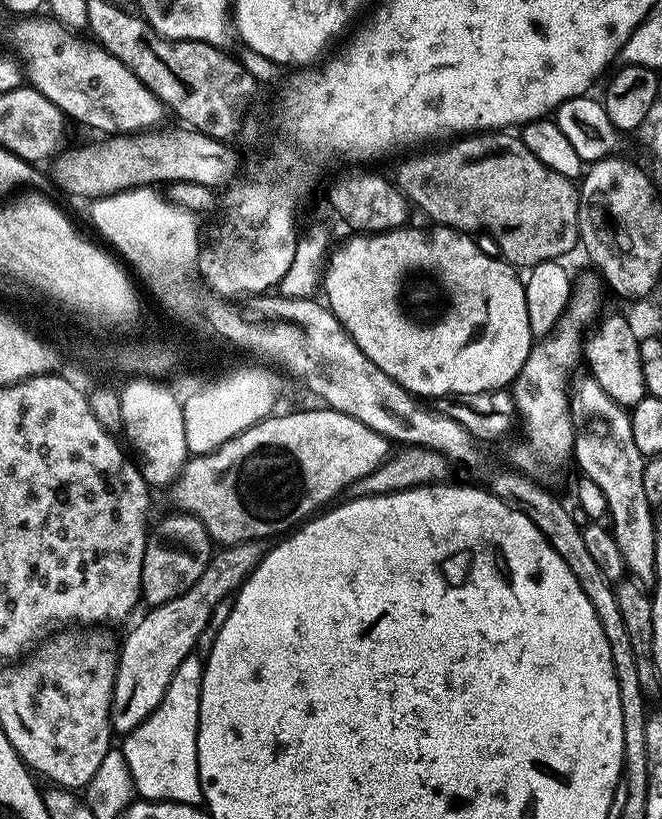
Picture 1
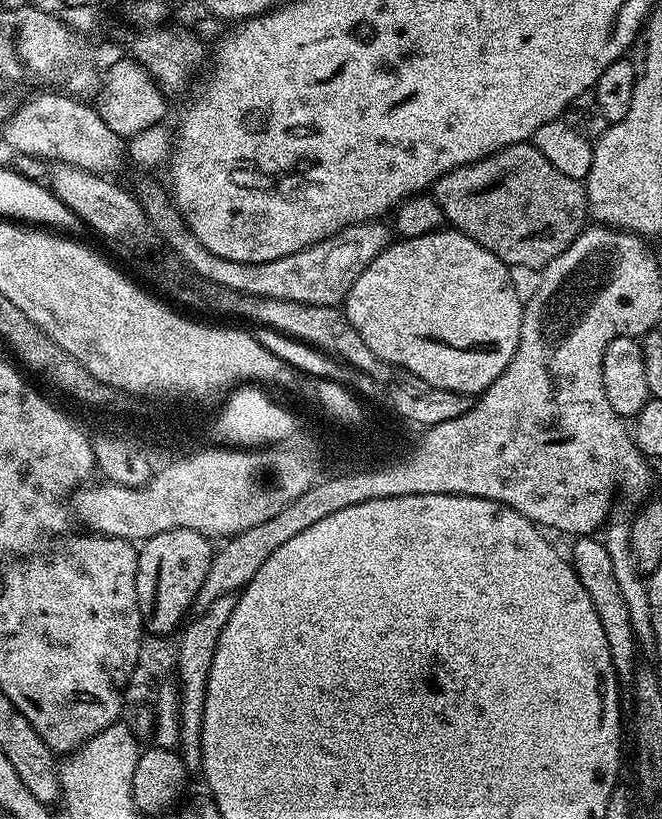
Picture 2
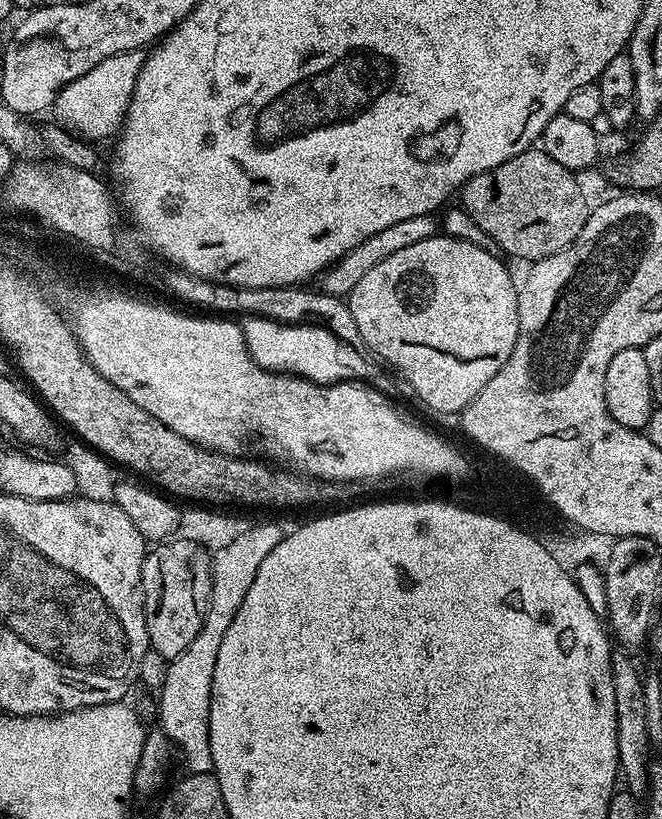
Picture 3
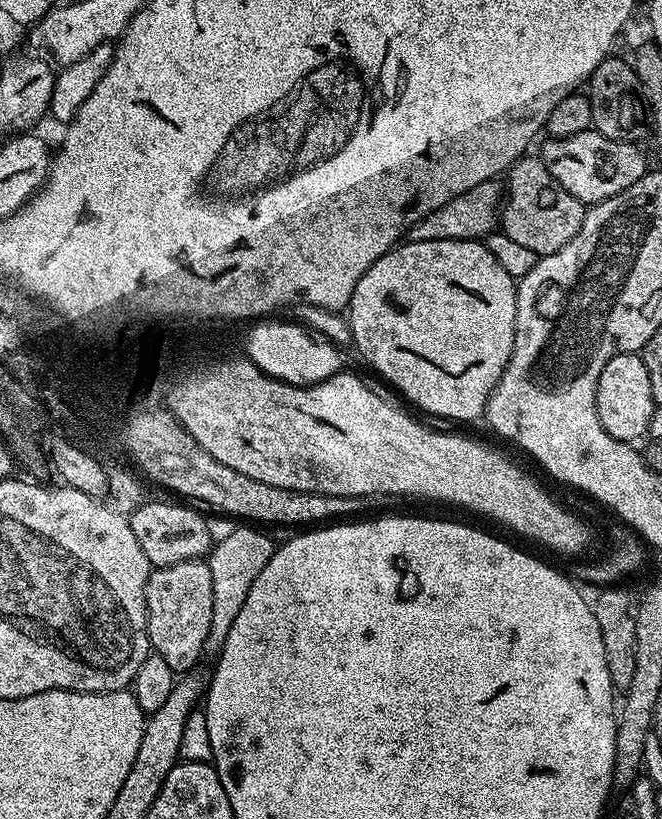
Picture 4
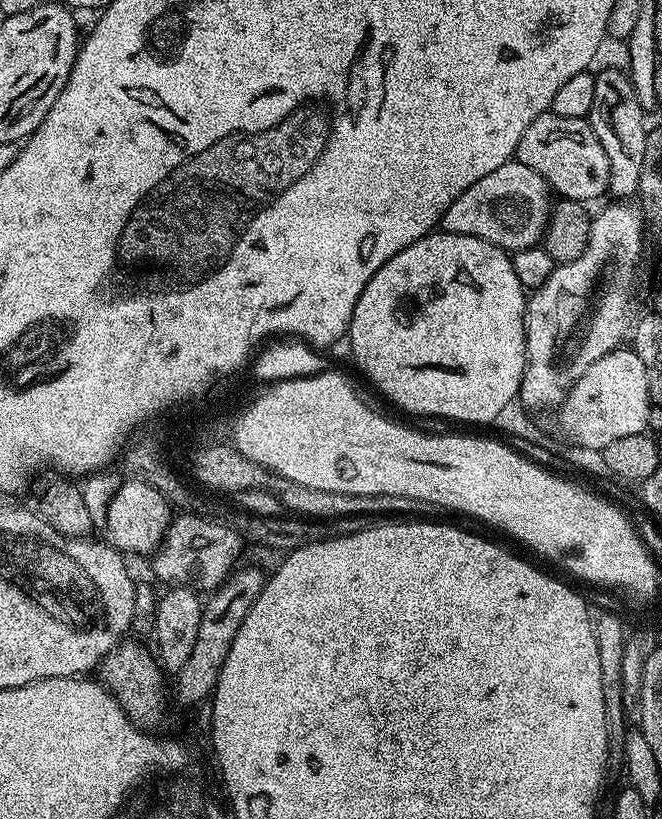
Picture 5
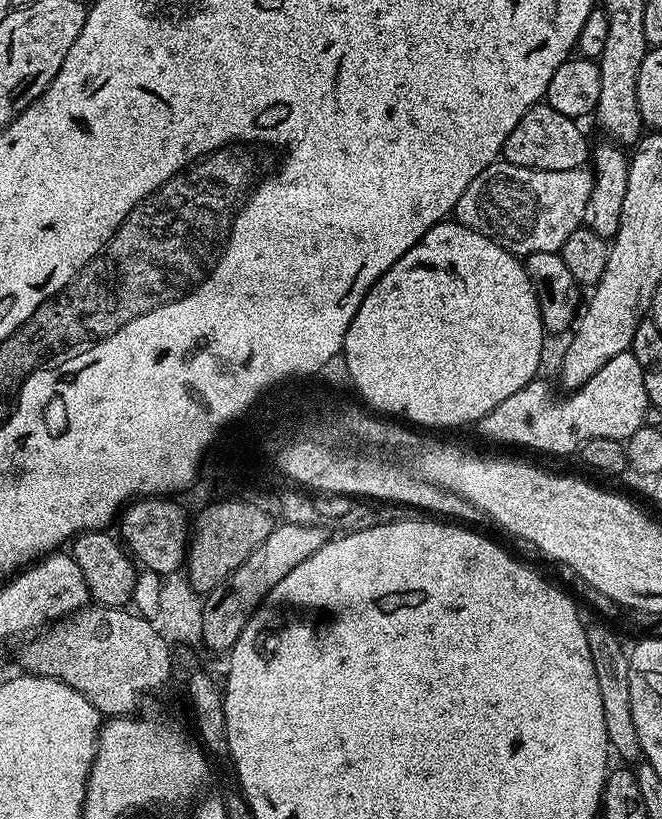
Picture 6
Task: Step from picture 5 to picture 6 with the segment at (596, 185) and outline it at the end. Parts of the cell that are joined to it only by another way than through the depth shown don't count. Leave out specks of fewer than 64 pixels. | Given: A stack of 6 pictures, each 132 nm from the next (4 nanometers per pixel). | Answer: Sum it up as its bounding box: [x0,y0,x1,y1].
[503,102,590,170]

